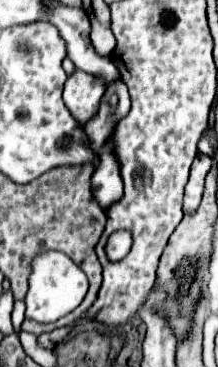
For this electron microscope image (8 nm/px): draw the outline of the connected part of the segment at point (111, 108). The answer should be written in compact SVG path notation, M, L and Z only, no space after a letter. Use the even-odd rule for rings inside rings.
M117 80L109 86L101 99L101 107L97 115L85 123L85 131L89 139L93 139L93 145L105 145L105 139L111 135L115 125L129 113L131 99L127 86L122 80ZM117 95L117 105L109 105L109 96Z

